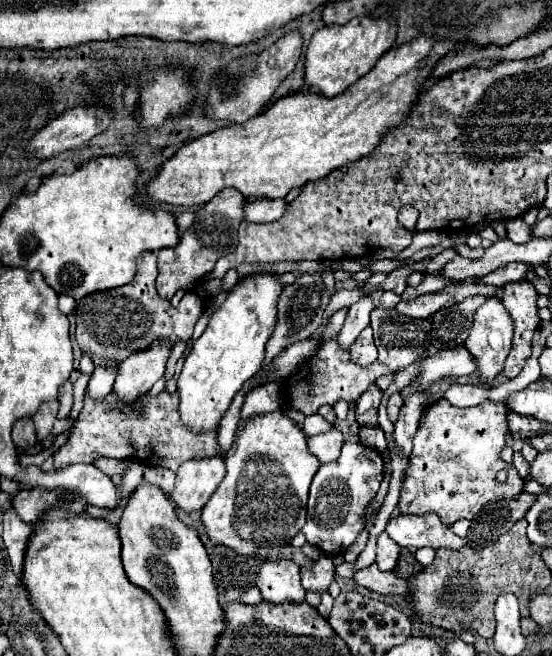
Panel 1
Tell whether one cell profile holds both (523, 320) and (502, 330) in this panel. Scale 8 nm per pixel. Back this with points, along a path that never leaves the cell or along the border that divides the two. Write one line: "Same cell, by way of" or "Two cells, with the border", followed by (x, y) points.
Two cells, with the border (500, 378), (506, 358), (513, 344), (514, 335), (512, 317), (508, 314), (501, 299)

